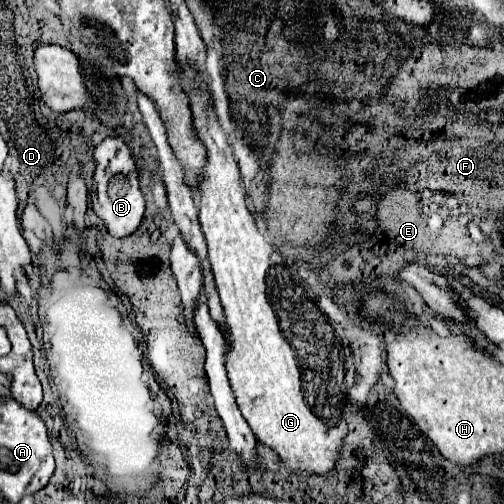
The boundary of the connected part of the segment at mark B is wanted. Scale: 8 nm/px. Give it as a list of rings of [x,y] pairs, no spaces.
[[[107,137],[94,150],[96,170],[94,170],[94,182],[92,182],[92,208],[96,216],[106,224],[108,232],[114,238],[124,238],[136,232],[142,214],[144,214],[144,196],[138,188],[138,176],[136,166],[130,156],[127,144],[116,137]]]

